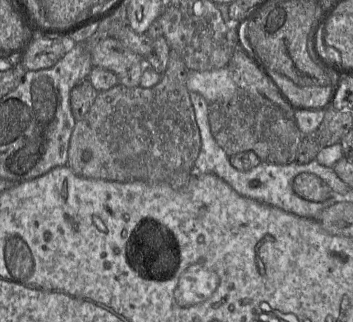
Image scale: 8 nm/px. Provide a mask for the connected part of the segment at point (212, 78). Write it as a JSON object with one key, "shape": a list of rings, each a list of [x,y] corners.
{"shape":[[[228,67],[210,71],[189,70],[186,87],[189,92],[202,95],[208,103],[228,102],[238,89]]]}

